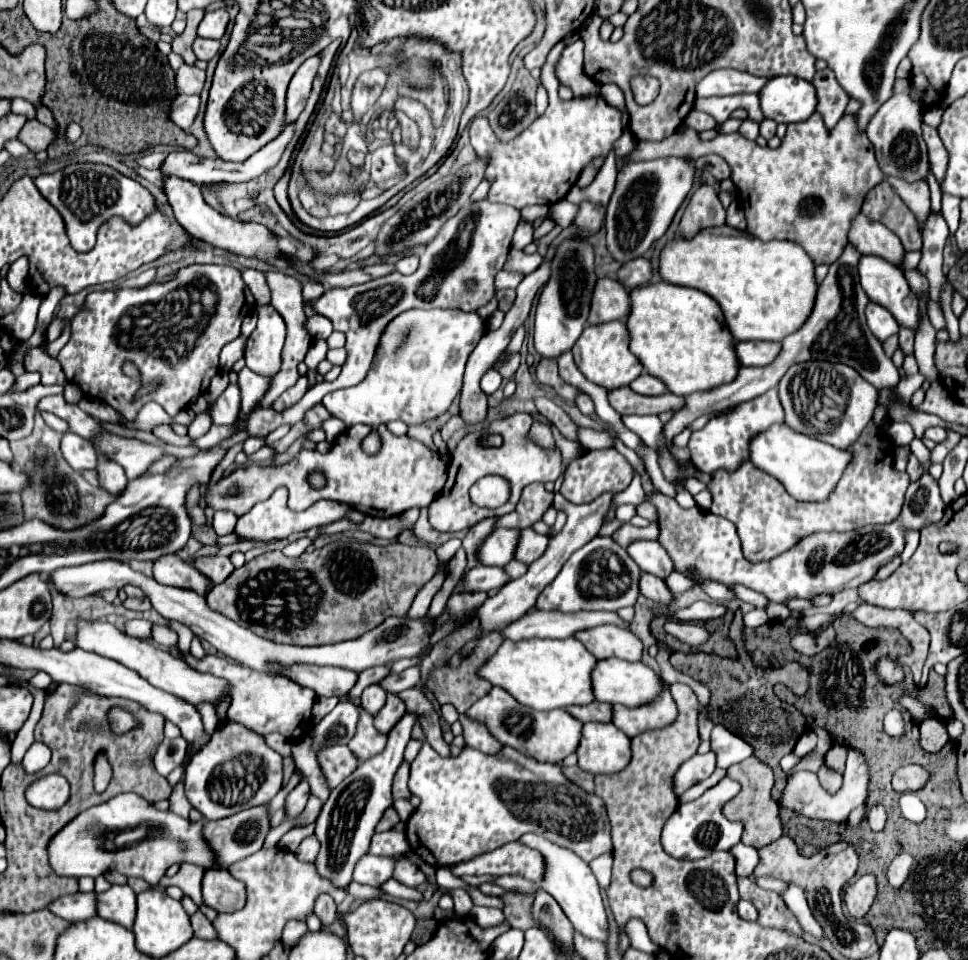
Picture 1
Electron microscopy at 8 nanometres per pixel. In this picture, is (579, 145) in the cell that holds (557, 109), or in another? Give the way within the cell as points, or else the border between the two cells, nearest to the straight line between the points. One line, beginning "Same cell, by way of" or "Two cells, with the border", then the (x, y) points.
Same cell, by way of (572, 143)

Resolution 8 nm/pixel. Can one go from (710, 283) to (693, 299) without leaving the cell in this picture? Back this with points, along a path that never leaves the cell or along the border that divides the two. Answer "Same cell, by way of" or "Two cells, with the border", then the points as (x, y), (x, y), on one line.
Two cells, with the border (663, 281), (687, 286), (688, 288), (696, 288), (696, 290), (701, 290), (712, 296), (716, 300), (717, 305), (721, 306), (726, 326), (736, 341)

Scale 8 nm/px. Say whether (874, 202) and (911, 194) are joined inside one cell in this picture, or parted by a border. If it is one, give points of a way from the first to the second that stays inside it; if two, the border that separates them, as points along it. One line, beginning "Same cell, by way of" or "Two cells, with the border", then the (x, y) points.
Two cells, with the border (894, 190), (902, 197), (908, 208), (916, 214), (921, 227)

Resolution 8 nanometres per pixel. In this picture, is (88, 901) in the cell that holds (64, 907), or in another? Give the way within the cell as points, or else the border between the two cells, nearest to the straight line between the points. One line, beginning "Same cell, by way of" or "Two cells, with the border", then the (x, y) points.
Same cell, by way of (76, 908)

